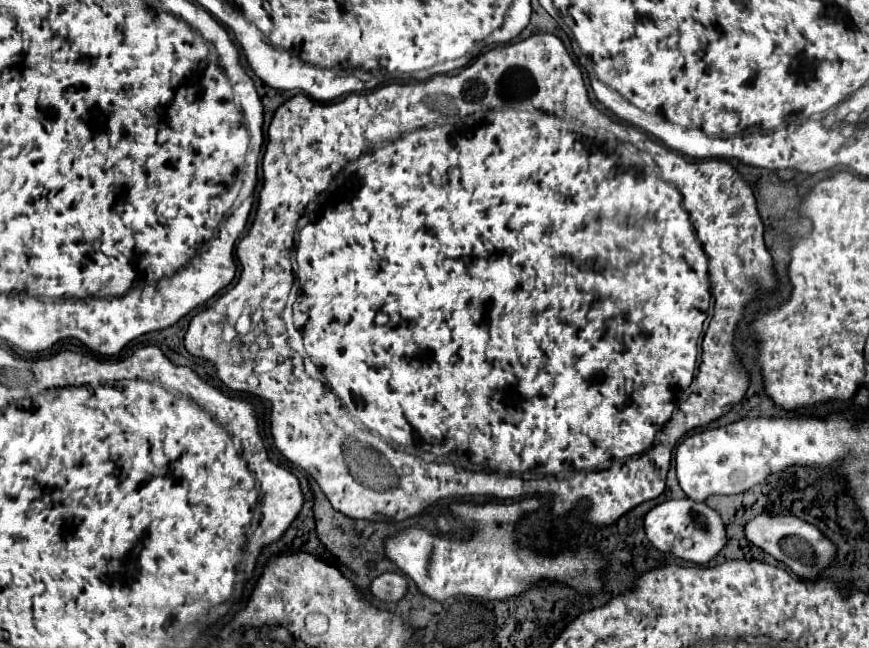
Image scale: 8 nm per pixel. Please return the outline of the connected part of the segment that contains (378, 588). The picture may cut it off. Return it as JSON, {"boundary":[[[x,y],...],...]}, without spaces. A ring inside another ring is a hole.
{"boundary":[[[381,574],[369,584],[369,592],[383,602],[399,602],[407,592],[407,580],[401,574]]]}

